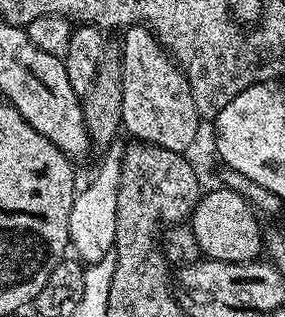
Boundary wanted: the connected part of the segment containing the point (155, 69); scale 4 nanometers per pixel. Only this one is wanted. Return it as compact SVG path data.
M130 26L124 29L123 36L125 41L119 44L123 70L121 128L129 131L134 141L184 153L192 146L199 125L187 78L148 28Z

